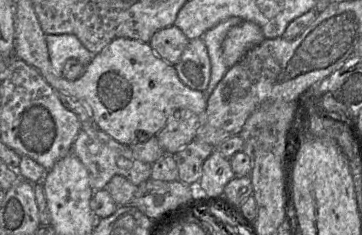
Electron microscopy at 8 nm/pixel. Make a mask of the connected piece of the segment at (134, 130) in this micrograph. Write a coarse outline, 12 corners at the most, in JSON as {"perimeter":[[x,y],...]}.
{"perimeter":[[117,38],[57,92],[122,145],[143,143],[205,94],[149,43]]}

